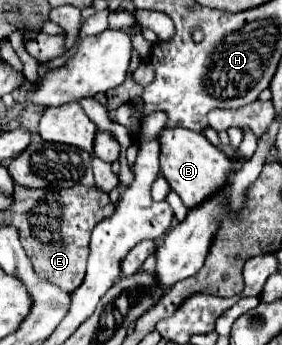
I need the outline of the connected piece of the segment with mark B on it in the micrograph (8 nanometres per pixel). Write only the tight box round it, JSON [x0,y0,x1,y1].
[159,127,233,209]

